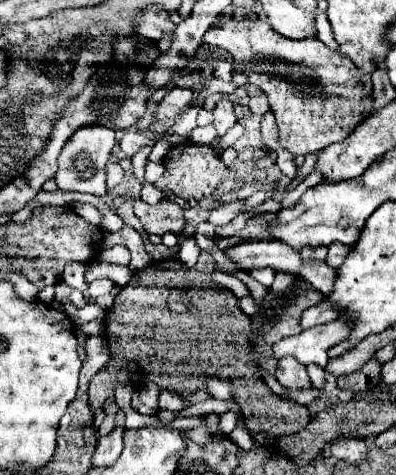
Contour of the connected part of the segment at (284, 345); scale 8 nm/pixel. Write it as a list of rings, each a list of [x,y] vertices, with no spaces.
[[[336,318],[334,322],[308,328],[298,336],[284,338],[276,342],[272,350],[276,358],[292,354],[304,366],[318,364],[324,368],[328,364],[328,348],[332,348],[334,344],[342,344],[342,340],[348,338],[350,338],[350,324],[346,324],[346,320]]]

